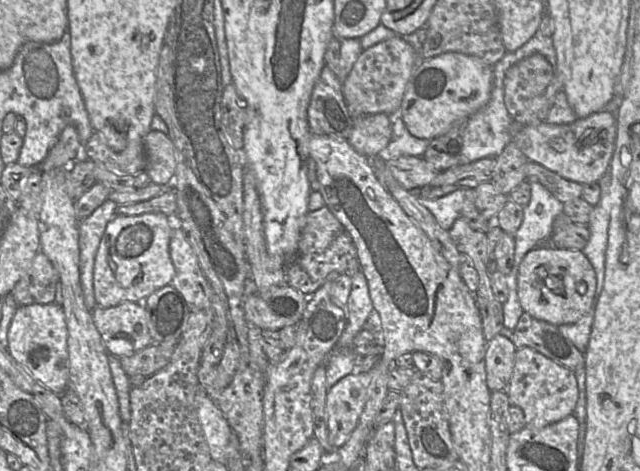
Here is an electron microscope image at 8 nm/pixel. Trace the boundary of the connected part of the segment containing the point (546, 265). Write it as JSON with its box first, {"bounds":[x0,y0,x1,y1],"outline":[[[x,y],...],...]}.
{"bounds":[518,246,596,326],"outline":[[[542,246],[530,250],[518,269],[518,298],[523,311],[555,326],[575,323],[590,311],[596,273],[581,250]]]}

